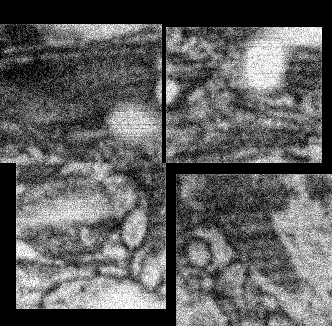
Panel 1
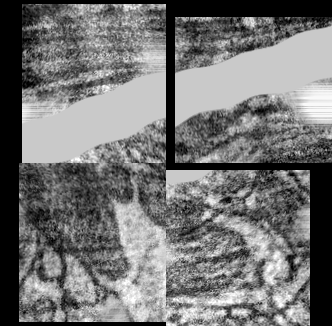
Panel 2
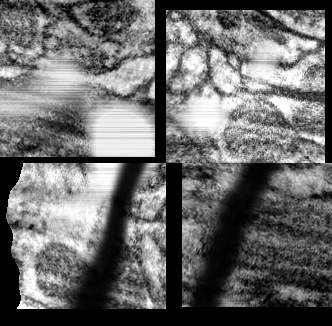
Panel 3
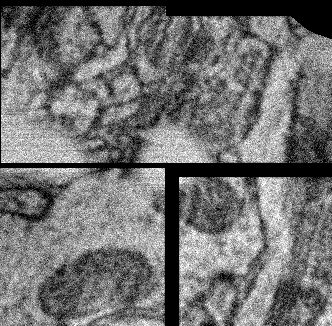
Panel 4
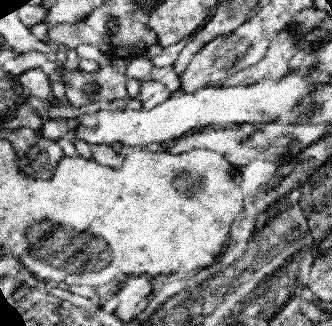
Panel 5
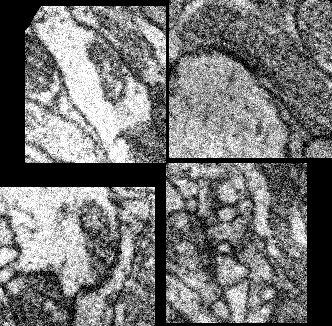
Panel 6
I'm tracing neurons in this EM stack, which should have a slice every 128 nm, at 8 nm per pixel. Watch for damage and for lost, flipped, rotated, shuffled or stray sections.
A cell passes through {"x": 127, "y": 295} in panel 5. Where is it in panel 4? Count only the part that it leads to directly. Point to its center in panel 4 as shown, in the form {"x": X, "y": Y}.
{"x": 220, "y": 299}

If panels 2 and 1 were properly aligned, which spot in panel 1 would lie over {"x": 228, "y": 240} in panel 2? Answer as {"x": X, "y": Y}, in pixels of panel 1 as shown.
{"x": 96, "y": 186}

